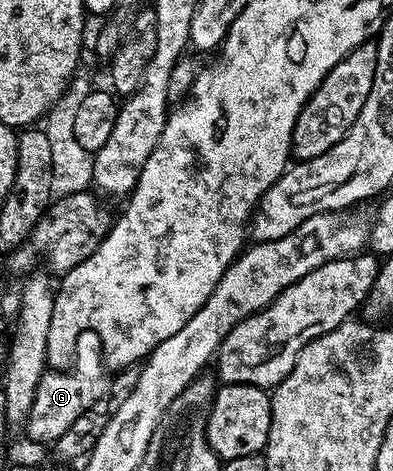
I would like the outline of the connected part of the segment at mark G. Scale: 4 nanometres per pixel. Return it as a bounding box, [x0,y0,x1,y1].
[23,329,110,443]

